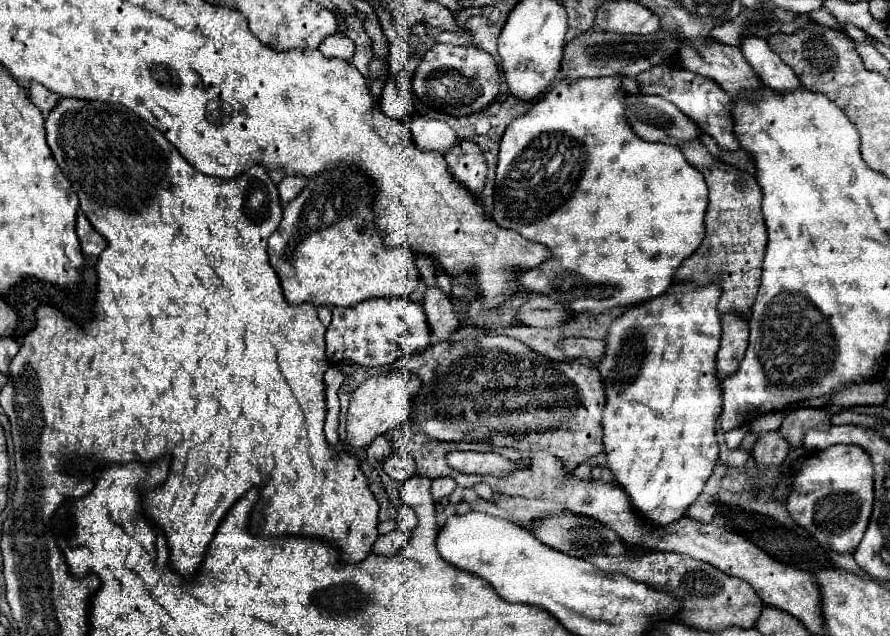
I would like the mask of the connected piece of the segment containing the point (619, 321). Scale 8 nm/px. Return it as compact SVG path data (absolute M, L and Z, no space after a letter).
M675 283L669 287L667 293L663 293L661 297L655 297L639 307L633 307L629 311L625 311L621 317L617 317L609 329L607 335L607 351L605 351L605 359L597 365L603 383L605 383L605 391L607 391L607 403L603 409L603 453L607 457L607 469L613 473L613 481L627 491L627 497L631 501L633 511L651 527L667 527L679 519L685 517L689 505L699 497L705 481L709 479L709 475L713 473L715 461L719 459L719 445L717 445L717 437L715 437L715 421L721 413L721 387L719 381L715 377L715 355L717 355L717 347L721 341L721 315L717 311L717 303L721 297L721 287L717 283L707 285L703 289L697 289L691 283Z

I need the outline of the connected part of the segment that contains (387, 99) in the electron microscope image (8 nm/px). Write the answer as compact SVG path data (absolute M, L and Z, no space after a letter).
M391 75L387 79L387 85L381 91L381 109L385 115L393 117L393 119L403 119L409 111L409 97L407 93L399 93L397 85L395 85L395 77Z

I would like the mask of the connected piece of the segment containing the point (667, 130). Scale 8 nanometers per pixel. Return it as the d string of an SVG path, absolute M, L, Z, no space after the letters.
M627 95L625 97L625 111L627 111L627 117L631 119L633 131L645 141L661 141L667 145L679 145L681 147L681 143L697 141L701 135L699 125L693 125L691 119L681 109L677 109L673 103L665 101L663 97Z

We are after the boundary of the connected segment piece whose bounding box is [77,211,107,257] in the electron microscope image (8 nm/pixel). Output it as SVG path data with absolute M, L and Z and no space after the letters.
M79 211L79 217L77 217L77 235L79 235L81 249L85 255L99 257L99 253L107 247L107 241L91 227L91 223L83 211Z

